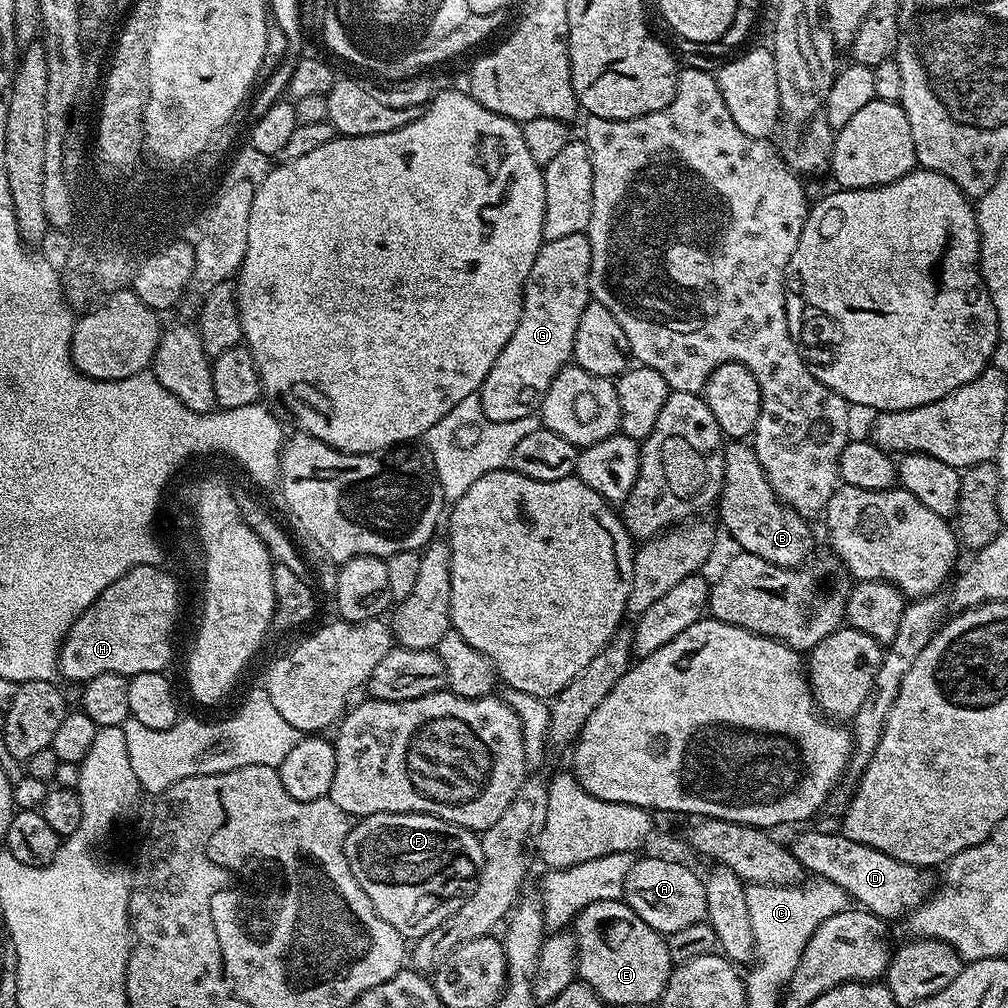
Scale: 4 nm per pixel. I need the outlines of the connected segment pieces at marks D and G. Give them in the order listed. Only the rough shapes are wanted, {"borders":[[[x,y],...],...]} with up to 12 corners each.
{"borders":[[[836,832],[790,841],[801,869],[887,922],[928,901],[934,876]],[[585,233],[544,241],[478,393],[486,418],[537,411],[590,302]]]}

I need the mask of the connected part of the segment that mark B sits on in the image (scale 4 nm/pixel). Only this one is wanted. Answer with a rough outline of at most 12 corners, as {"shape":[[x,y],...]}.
{"shape":[[751,443],[724,445],[719,508],[739,551],[809,563],[812,524]]}

